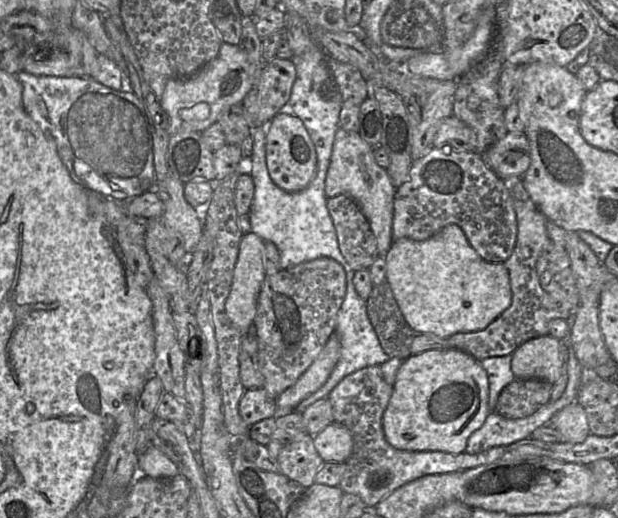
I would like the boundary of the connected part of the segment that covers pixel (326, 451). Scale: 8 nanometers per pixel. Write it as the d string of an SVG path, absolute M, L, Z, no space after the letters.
M331 423L314 436L314 445L324 462L346 462L353 450L353 437L344 425Z

